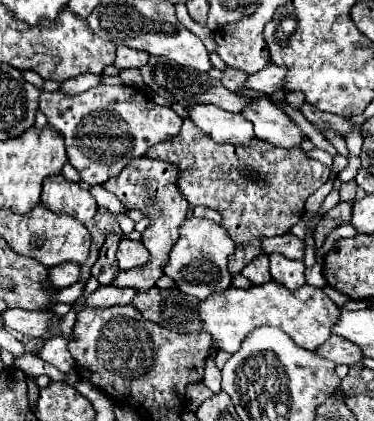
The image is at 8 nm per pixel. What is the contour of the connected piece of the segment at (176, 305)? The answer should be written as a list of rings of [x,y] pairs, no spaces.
[[[153,286],[147,292],[139,292],[131,304],[143,314],[143,318],[163,328],[169,328],[181,334],[201,330],[199,312],[197,312],[199,300],[193,296],[181,294],[177,288],[161,290]]]

